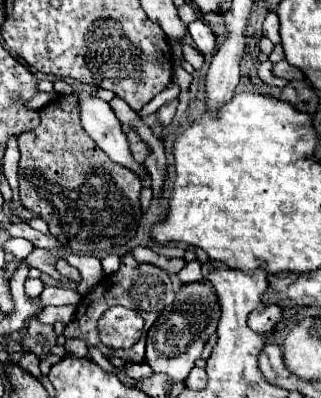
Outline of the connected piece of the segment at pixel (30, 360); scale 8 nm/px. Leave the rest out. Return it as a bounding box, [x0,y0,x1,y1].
[17,353,42,379]

